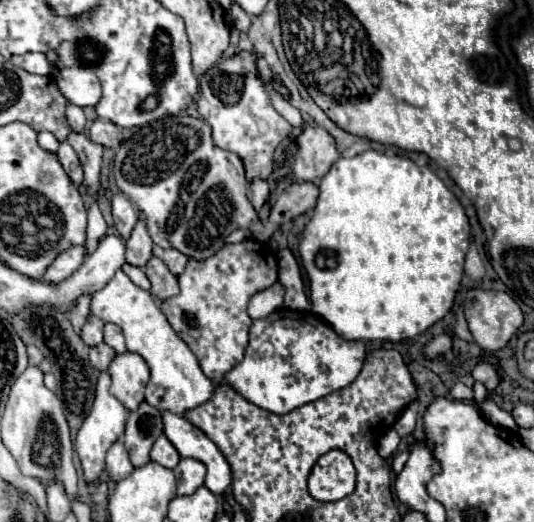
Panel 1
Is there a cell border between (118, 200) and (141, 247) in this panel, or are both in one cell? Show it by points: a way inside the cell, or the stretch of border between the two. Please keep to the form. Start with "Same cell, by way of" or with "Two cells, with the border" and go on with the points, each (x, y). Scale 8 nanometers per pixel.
Two cells, with the border (125, 240), (128, 240), (131, 237), (134, 227), (138, 224), (138, 221), (141, 218)

